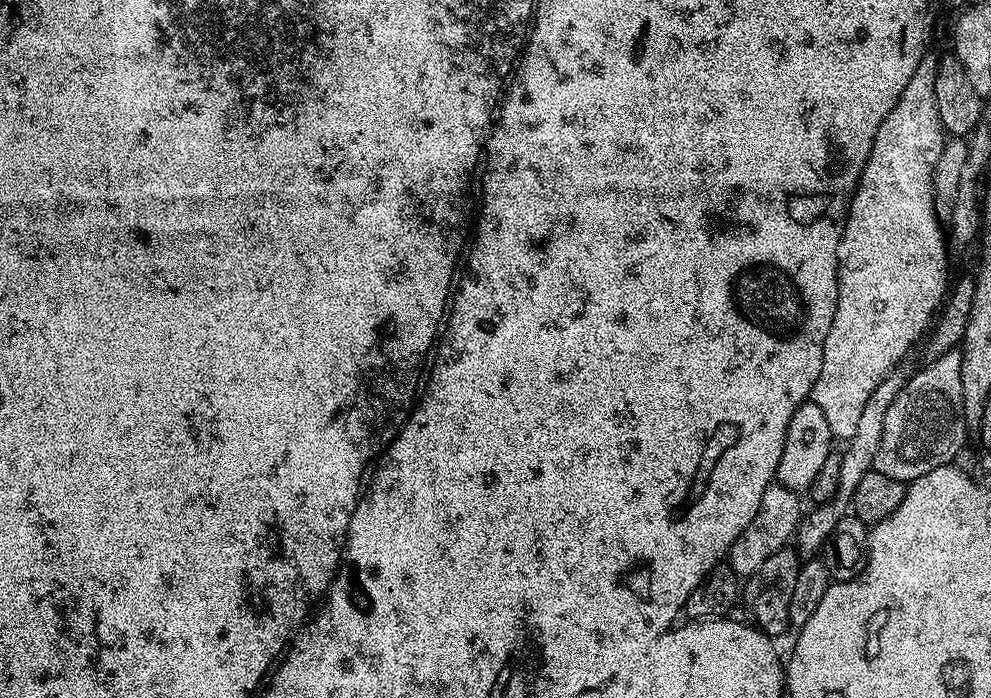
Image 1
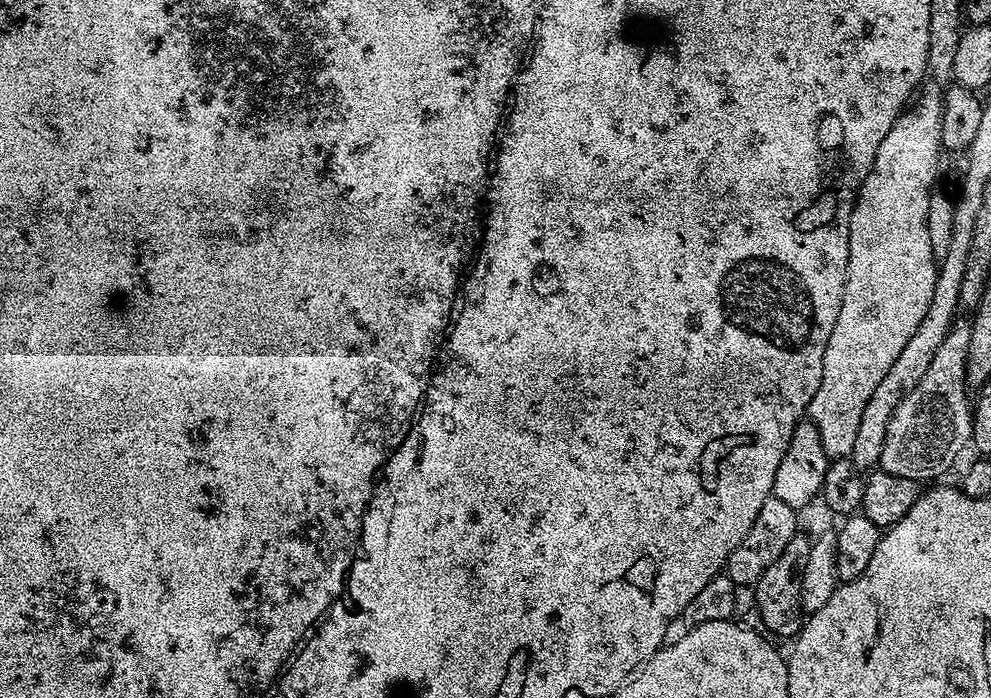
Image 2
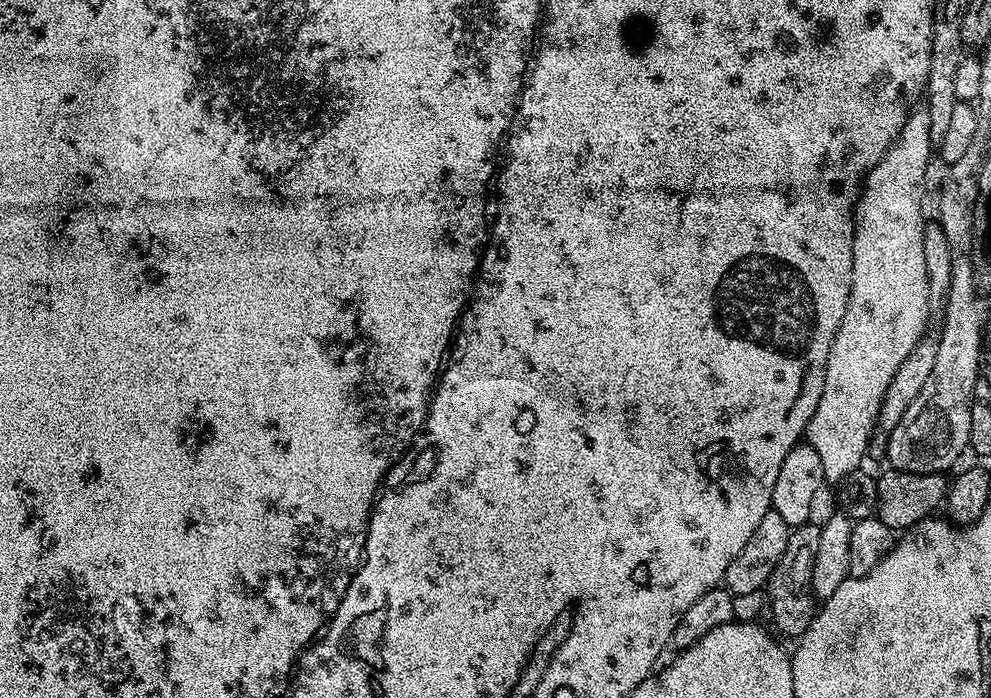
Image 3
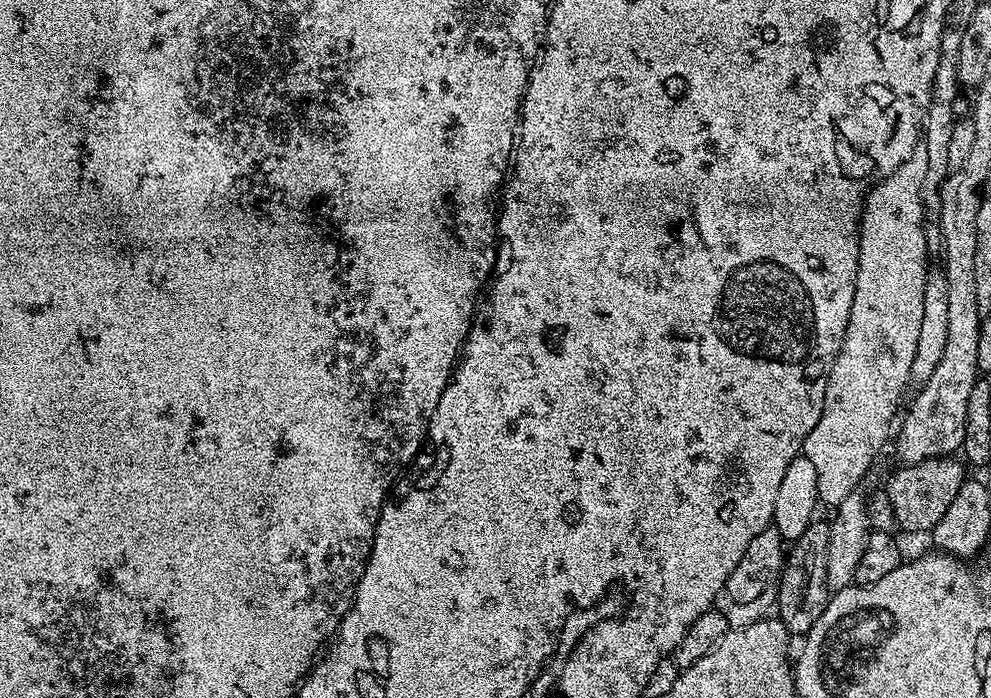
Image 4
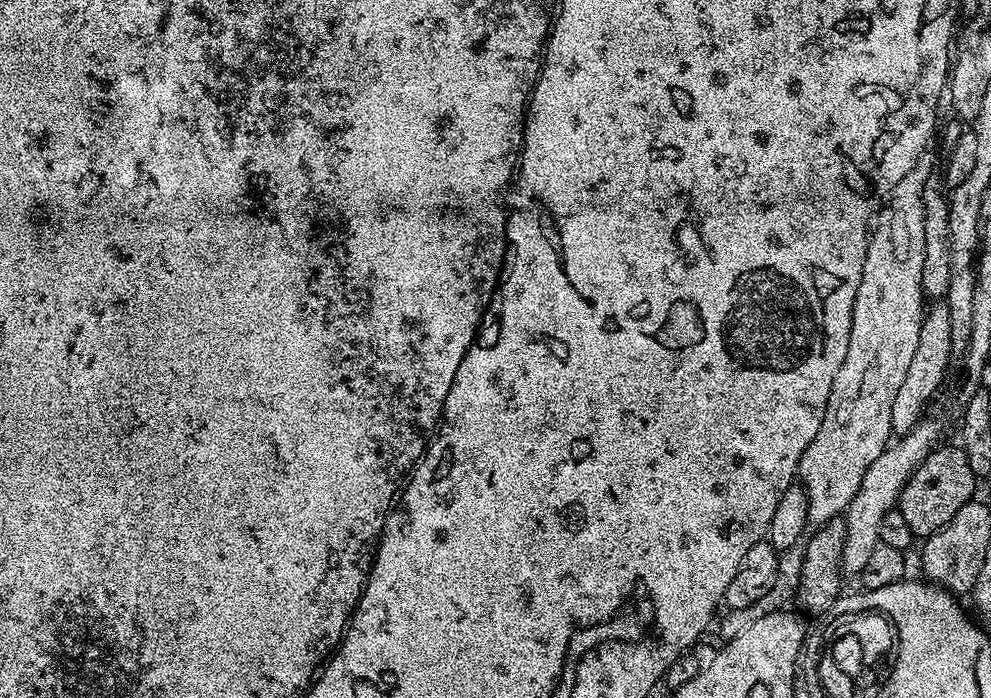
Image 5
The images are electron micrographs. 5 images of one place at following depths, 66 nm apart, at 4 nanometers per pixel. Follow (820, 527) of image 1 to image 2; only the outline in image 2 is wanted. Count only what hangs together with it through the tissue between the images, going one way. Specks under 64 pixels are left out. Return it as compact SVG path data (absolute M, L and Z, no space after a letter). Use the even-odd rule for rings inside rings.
M937 271L934 298L930 298L930 306L926 306L926 318L918 322L918 330L910 334L910 342L902 346L902 354L894 358L890 370L886 370L882 382L878 382L878 387L870 396L870 402L866 402L866 410L862 412L861 423L858 425L858 438L854 440L854 450L850 457L853 469L872 470L879 465L882 446L886 443L886 430L890 427L890 418L894 418L894 410L898 410L898 402L902 402L902 398L907 392L914 390L914 386L918 386L922 374L926 374L927 368L930 367L930 361L934 358L938 346L942 346L942 338L946 338L946 334L957 319L956 312L961 309L959 304L961 285L960 272Z

